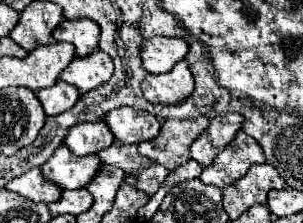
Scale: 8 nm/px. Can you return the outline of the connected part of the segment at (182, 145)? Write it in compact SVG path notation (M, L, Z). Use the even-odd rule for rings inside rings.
M202 116L194 120L166 120L158 138L138 144L138 150L156 164L174 170L190 160L190 144L208 128L208 124L210 120Z

